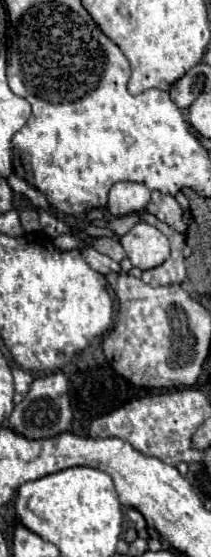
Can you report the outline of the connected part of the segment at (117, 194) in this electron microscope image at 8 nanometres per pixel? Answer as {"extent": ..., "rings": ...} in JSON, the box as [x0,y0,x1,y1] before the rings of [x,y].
{"extent":[107,182,151,216],"rings":[[[117,182],[109,190],[107,208],[113,216],[125,216],[145,210],[151,190],[139,182]]]}

